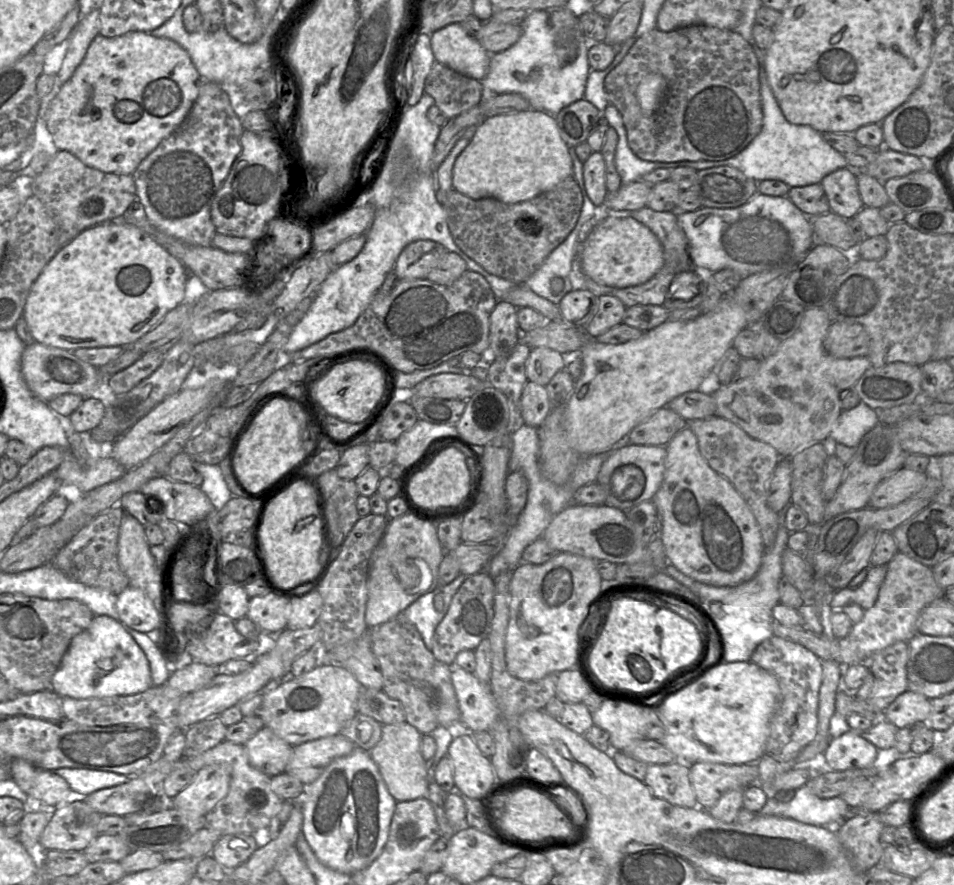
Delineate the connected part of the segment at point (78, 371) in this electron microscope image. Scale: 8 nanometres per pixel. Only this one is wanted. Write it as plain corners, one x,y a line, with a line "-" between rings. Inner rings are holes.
36,341
25,346
23,350
21,372
31,393
45,403
62,394
92,398
90,395
100,380
99,370
77,358
73,351
47,346

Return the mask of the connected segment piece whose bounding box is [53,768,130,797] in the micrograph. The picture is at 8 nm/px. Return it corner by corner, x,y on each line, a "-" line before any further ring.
59,768
54,773
63,777
73,794
86,797
100,789
126,783
130,777
109,771
82,768

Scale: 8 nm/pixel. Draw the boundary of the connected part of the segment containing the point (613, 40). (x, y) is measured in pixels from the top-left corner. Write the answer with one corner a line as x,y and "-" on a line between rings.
630,1
625,3
609,19
606,38
603,42
608,45
622,45
632,37
639,26
642,14
643,2

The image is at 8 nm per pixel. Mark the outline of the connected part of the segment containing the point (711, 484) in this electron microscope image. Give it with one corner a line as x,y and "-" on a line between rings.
686,426
683,430
678,432
666,445
666,450
667,457
665,461
664,480
659,490
654,495
652,501
656,505
661,516
662,541
668,562
690,578
712,586
729,587
749,581
759,571
765,552
765,547
763,545
763,539
759,525
748,504
728,479
720,475
709,466
699,450
698,439
690,427

